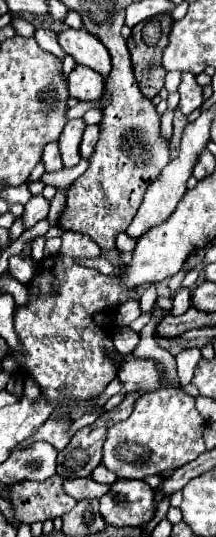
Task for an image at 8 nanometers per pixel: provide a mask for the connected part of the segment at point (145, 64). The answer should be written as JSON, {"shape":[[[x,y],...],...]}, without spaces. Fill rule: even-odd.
{"shape":[[[141,21],[139,25],[135,25],[131,29],[127,47],[131,53],[133,73],[139,83],[139,89],[147,99],[153,99],[161,91],[167,73],[161,65],[161,55],[169,43],[171,25],[165,25],[159,33],[151,31],[149,27],[151,21]]]}

